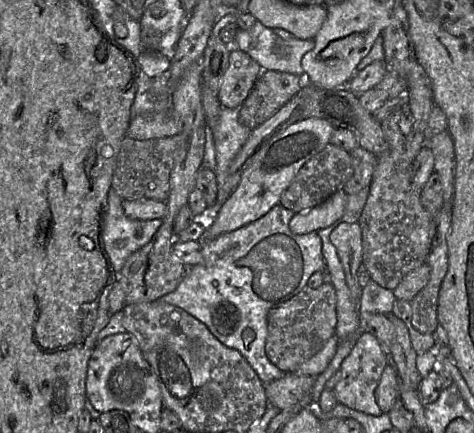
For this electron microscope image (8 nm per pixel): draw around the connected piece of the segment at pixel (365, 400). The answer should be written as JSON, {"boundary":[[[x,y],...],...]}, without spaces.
{"boundary":[[[361,331],[354,338],[352,351],[341,364],[341,379],[332,389],[338,403],[368,415],[381,416],[383,412],[376,402],[375,390],[388,364],[390,358],[382,351],[376,337],[367,331]]]}

